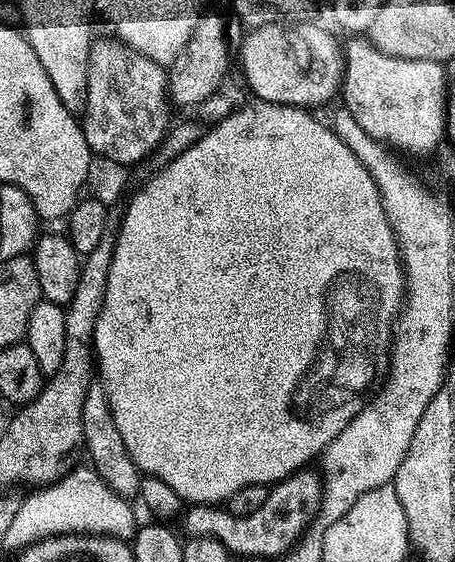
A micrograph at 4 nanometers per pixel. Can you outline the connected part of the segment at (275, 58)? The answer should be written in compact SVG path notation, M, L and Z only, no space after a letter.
M315 21L306 23L266 23L260 27L252 27L243 39L243 52L239 59L243 62L243 75L251 86L256 100L265 103L284 103L290 107L316 109L322 103L340 94L343 85L343 71L345 68L345 51L335 40L334 30L326 31L318 27Z

